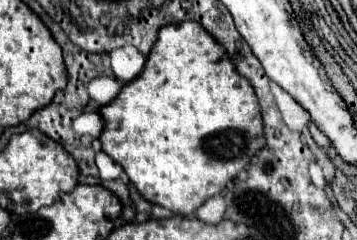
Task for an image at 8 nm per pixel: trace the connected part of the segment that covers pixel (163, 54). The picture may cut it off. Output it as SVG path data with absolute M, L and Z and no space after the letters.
M198 22L162 26L144 70L124 84L110 104L100 108L100 116L104 120L104 130L98 138L102 150L126 170L128 180L148 202L180 216L192 216L204 200L216 196L226 182L236 178L264 146L254 90L234 72L222 46L214 44L214 38L206 34Z

